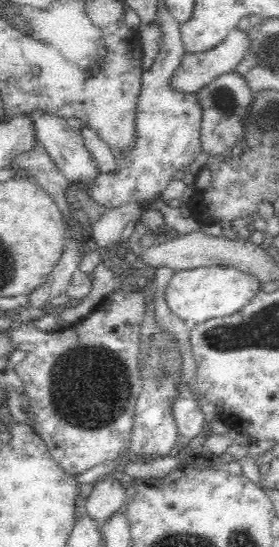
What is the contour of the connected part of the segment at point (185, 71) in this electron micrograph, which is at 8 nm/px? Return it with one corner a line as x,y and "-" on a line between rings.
232,28
227,38
214,48
214,51
205,52
203,55
187,55
182,59
177,70
167,78
167,87
175,92
186,93
199,92
203,87
210,85
215,79
227,74
235,69
235,66
241,62
247,51
247,41
245,30
241,28

